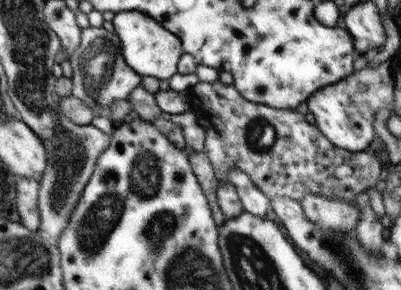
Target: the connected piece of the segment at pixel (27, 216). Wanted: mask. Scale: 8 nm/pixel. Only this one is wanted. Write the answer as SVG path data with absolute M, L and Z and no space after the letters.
M25 177L20 178L16 199L21 223L30 231L37 232L41 227L41 213L38 209L39 182Z

